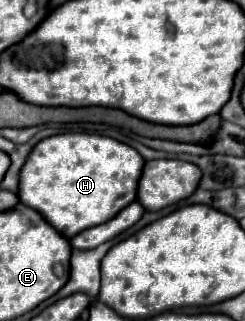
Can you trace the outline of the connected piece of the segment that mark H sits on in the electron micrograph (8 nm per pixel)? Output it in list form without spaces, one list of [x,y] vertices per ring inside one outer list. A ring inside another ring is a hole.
[[[64,133],[54,135],[48,139],[42,139],[28,155],[22,171],[20,171],[20,183],[18,183],[18,197],[24,205],[38,211],[48,223],[66,239],[72,235],[92,227],[100,225],[108,219],[112,219],[120,209],[124,209],[128,203],[136,199],[136,183],[140,179],[140,171],[144,167],[144,159],[136,149],[130,145],[124,145],[116,139],[104,137],[104,135],[92,135],[92,133]]]

